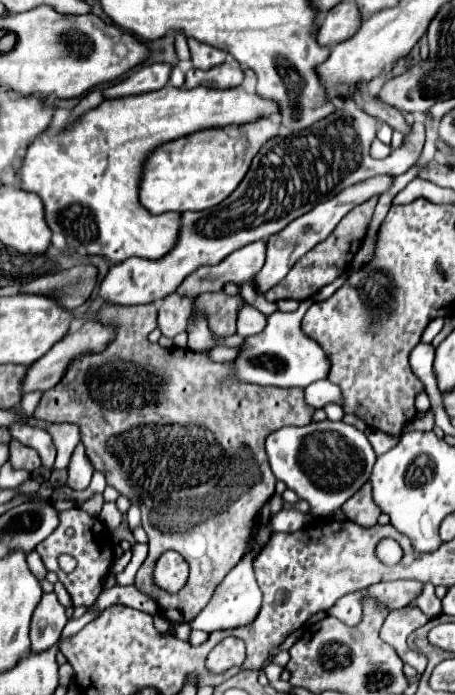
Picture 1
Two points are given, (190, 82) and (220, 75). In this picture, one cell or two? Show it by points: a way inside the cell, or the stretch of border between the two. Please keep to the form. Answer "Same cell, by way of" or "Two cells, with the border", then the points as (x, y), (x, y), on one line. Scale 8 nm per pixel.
Same cell, by way of (205, 77)

